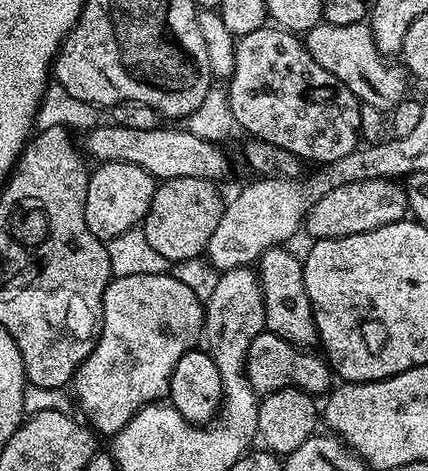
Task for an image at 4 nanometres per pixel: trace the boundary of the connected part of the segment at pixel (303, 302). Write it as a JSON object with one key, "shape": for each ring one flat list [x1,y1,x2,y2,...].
{"shape":[[288,247,268,249,260,254,258,276,264,296,265,330,286,339,291,345,315,346,318,341,316,320,310,303,310,295,306,291,306,279,301,258,299,256,296,258]]}

